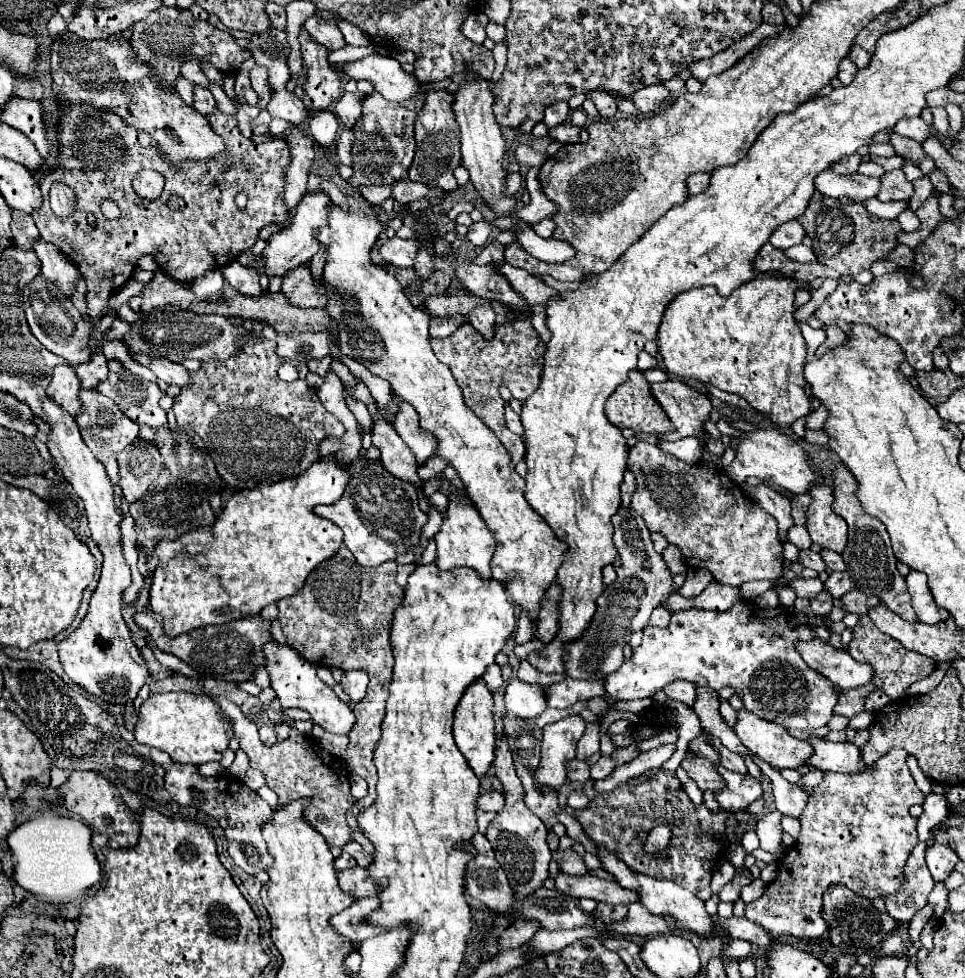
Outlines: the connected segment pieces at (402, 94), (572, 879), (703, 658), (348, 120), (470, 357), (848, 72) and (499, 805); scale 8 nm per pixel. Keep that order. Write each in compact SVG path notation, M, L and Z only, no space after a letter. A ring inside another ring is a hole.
M373 54L357 62L345 62L343 70L353 80L371 82L373 88L383 94L383 98L393 102L403 102L413 98L415 94L423 94L421 82L413 74L403 72L401 64L395 58Z
M559 872L555 878L555 884L563 894L567 894L571 898L593 898L597 902L625 904L625 906L631 902L639 902L639 892L621 888L613 880L603 880L593 874L569 876L569 874Z
M745 601L730 609L673 614L665 630L655 630L655 636L643 636L631 658L623 660L623 666L607 676L607 696L615 700L651 698L675 680L689 680L713 692L731 686L741 696L743 706L767 722L799 730L827 726L839 690L823 674L811 670L793 646L797 640L815 638L813 630L809 626L791 630L787 626L789 614L781 606L759 610L753 602Z
M351 92L341 96L341 100L335 106L337 118L345 128L353 128L361 116L361 100L363 96L359 92Z
M463 324L457 328L451 336L447 338L431 338L431 348L439 362L447 364L463 390L465 404L481 418L485 426L495 432L505 446L505 450L511 456L511 462L517 464L525 456L525 444L522 438L508 430L505 422L505 402L499 394L500 386L507 386L517 400L529 398L535 388L539 386L541 380L541 370L543 370L543 352L545 352L545 342L541 338L511 338L515 330L507 330L507 338L493 338L485 340L471 324ZM493 346L507 346L503 352L497 354L493 362Z
M841 60L841 64L839 64L839 74L837 74L837 78L841 80L841 84L843 86L847 86L853 78L855 78L855 72L857 72L857 68L855 68L855 64L851 64L851 60Z
M485 790L479 798L477 798L477 808L481 810L491 810L491 812L499 812L505 806L505 796L497 790Z

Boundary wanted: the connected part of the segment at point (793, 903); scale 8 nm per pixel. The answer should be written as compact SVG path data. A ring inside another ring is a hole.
M901 748L889 750L863 774L825 772L821 784L813 788L801 816L799 840L785 852L779 862L777 880L765 888L765 894L759 900L745 906L745 916L763 926L773 936L791 934L795 938L821 938L821 934L827 932L827 922L821 916L821 896L831 884L845 884L855 894L869 900L893 894L903 882L903 868L909 852L919 842L915 830L917 820L909 814L909 808L913 804L921 804L923 798L925 794L917 788L907 768L907 752Z

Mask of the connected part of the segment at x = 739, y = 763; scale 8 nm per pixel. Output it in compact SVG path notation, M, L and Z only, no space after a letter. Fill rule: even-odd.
M711 736L709 740L711 740L711 746L715 746L715 750L719 752L719 764L721 764L721 766L725 766L725 768L731 770L731 772L747 774L747 766L745 766L745 762L743 762L743 758L739 758L739 754L727 750L715 736Z

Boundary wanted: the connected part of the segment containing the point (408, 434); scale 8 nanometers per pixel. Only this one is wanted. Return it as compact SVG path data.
M401 400L401 410L397 412L393 428L403 438L403 442L413 450L417 458L417 466L423 466L429 458L435 456L435 436L419 426L419 416L403 400Z

